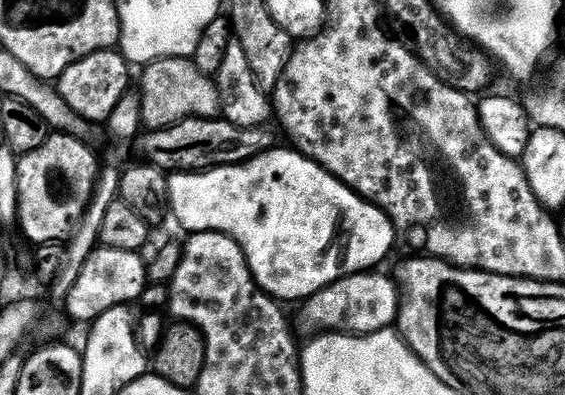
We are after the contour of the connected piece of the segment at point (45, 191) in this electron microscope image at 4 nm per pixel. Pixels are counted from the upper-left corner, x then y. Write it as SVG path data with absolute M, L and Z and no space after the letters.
M53 133L39 149L18 158L17 219L33 245L68 240L85 215L99 174L99 162L89 145L86 140Z

